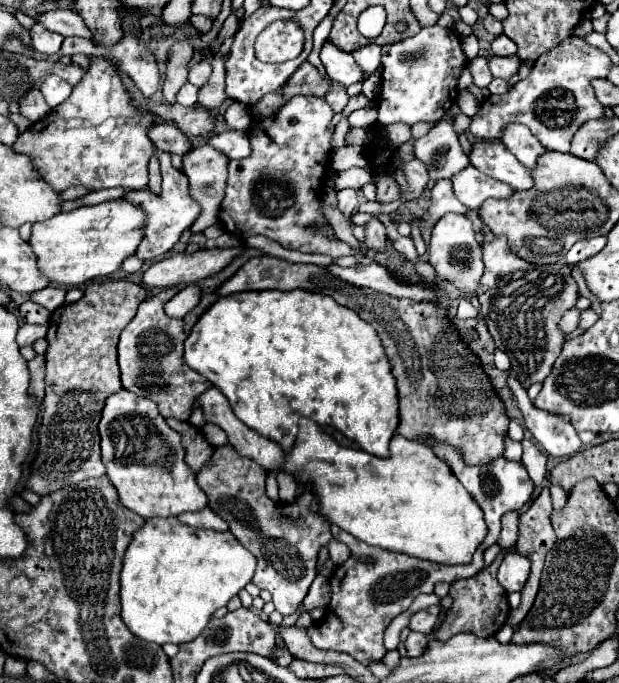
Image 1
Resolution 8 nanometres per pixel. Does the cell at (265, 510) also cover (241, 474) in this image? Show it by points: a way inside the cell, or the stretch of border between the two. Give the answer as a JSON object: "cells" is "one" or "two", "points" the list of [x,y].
{"cells":"one","points":[[246,495]]}

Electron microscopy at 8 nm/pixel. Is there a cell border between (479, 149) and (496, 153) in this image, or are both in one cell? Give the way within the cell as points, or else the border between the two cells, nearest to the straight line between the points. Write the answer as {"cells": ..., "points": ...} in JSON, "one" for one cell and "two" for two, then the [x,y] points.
{"cells":"one","points":[[494,146]]}

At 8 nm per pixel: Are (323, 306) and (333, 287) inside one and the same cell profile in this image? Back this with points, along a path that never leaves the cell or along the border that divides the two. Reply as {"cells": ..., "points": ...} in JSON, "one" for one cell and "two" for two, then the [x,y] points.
{"cells":"two","points":[[272,290],[293,291],[303,289],[310,293],[327,295],[332,297],[336,303],[355,311],[365,322],[368,322],[374,328]]}

